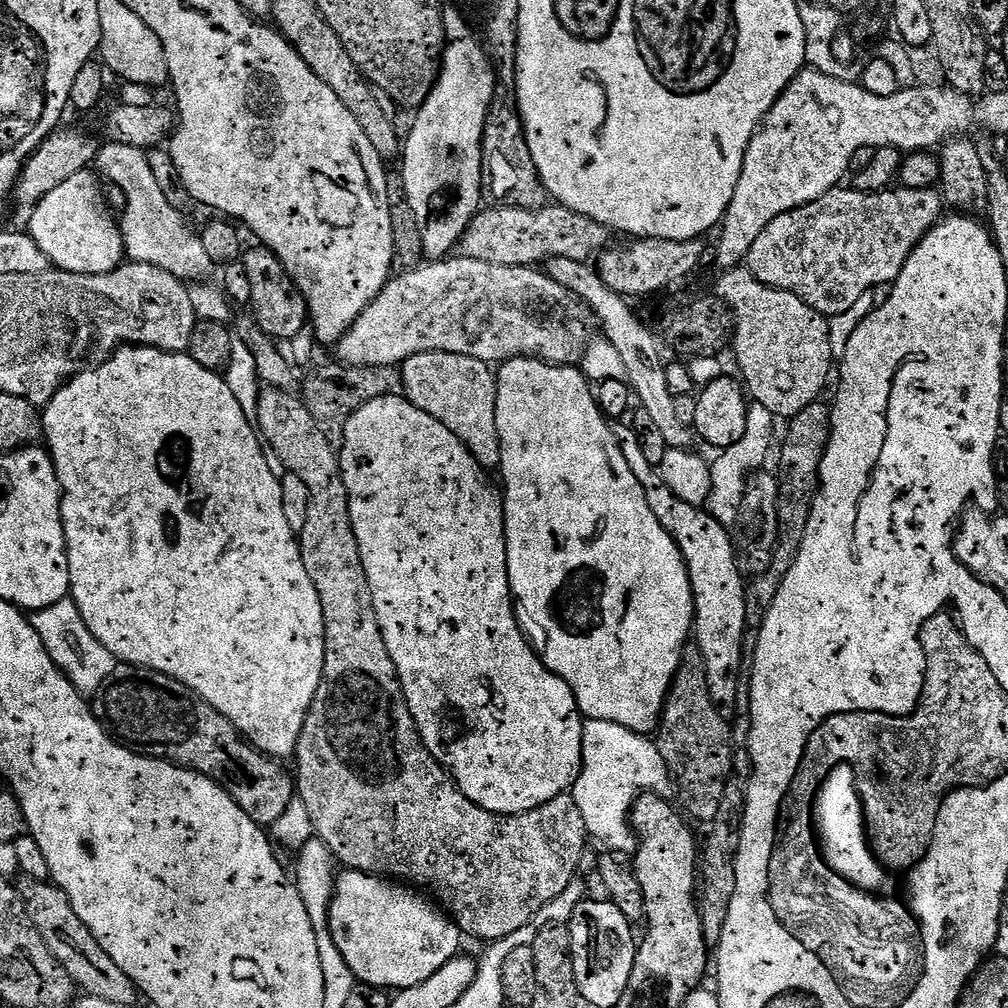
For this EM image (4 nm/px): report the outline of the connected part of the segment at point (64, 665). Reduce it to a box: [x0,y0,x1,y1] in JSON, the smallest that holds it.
[30,598,118,694]

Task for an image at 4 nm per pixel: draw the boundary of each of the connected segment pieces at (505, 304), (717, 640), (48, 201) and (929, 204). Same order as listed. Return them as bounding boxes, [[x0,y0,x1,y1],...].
[[338,254,598,368],[615,423,749,721],[26,170,125,276],[746,186,946,318]]

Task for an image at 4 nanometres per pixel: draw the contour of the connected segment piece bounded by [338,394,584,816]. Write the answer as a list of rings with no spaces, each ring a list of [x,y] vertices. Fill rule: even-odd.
[[[393,394],[374,398],[374,402],[366,402],[366,406],[343,421],[342,427],[344,445],[339,445],[338,455],[350,502],[350,522],[354,526],[354,538],[358,538],[366,582],[370,582],[378,626],[382,630],[386,650],[390,650],[390,658],[394,658],[410,714],[420,731],[420,740],[430,750],[430,754],[434,754],[436,761],[447,768],[462,794],[470,798],[470,802],[497,812],[500,816],[517,816],[565,795],[580,777],[584,720],[580,707],[576,705],[572,687],[544,665],[541,653],[537,649],[535,652],[528,645],[528,640],[516,621],[517,609],[514,607],[512,587],[508,581],[504,498],[497,481],[495,484],[488,477],[491,475],[476,461],[474,454],[460,441],[458,434],[446,430],[442,422],[426,414],[426,410],[418,410],[418,406],[411,404],[403,395]]]

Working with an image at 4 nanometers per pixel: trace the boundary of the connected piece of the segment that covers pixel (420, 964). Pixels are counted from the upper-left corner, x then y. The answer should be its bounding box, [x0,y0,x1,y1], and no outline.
[328,870,462,990]

